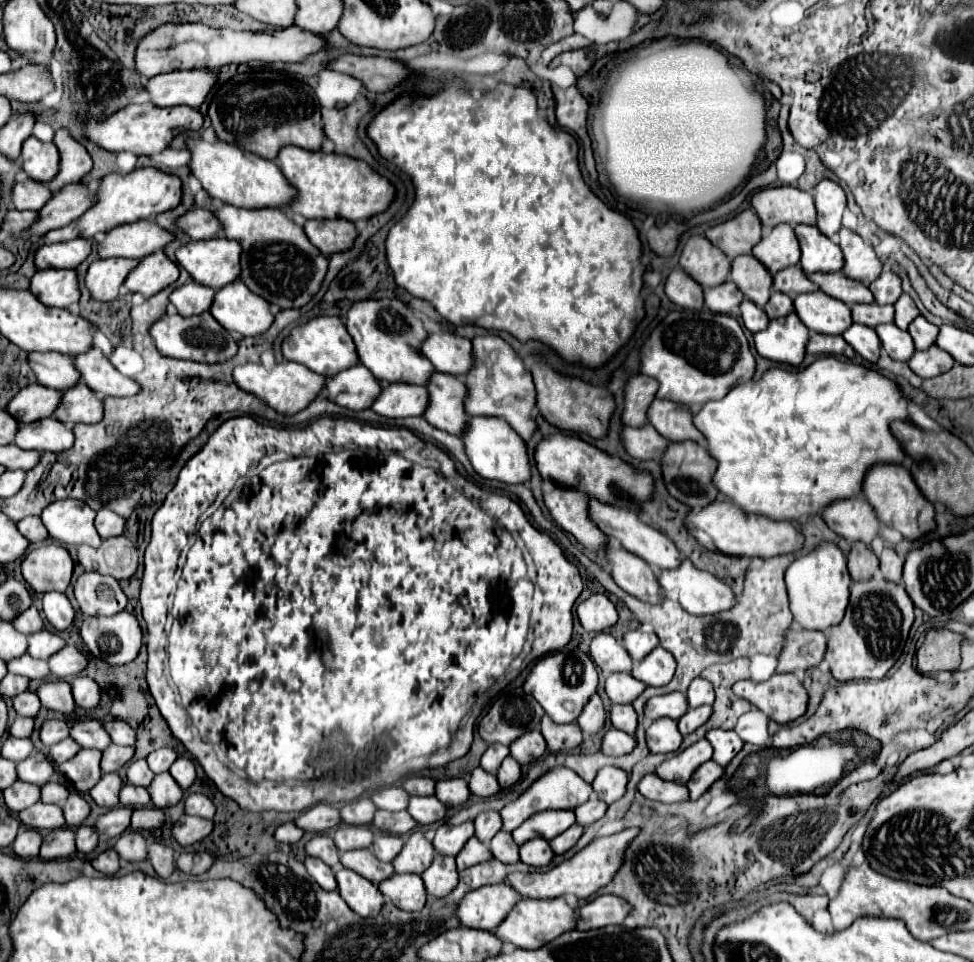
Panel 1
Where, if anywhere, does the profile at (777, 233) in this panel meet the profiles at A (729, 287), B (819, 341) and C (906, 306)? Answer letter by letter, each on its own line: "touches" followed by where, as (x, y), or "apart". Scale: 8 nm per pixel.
A: apart
B: apart
C: apart

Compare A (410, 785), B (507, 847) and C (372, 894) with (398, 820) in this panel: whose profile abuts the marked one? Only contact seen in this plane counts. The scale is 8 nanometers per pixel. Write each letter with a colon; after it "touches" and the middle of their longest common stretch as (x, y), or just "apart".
A: apart
B: apart
C: apart

